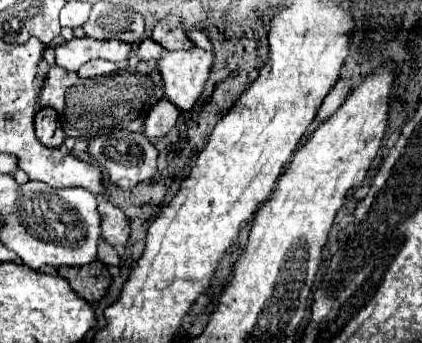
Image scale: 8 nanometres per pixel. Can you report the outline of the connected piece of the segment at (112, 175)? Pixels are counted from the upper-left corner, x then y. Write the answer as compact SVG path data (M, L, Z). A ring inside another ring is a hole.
M106 131L98 137L94 137L90 143L88 143L88 155L108 173L108 179L114 187L122 189L122 191L128 191L132 189L136 183L144 181L144 179L150 179L156 171L156 157L158 157L158 151L156 147L140 133L132 133L132 131Z

